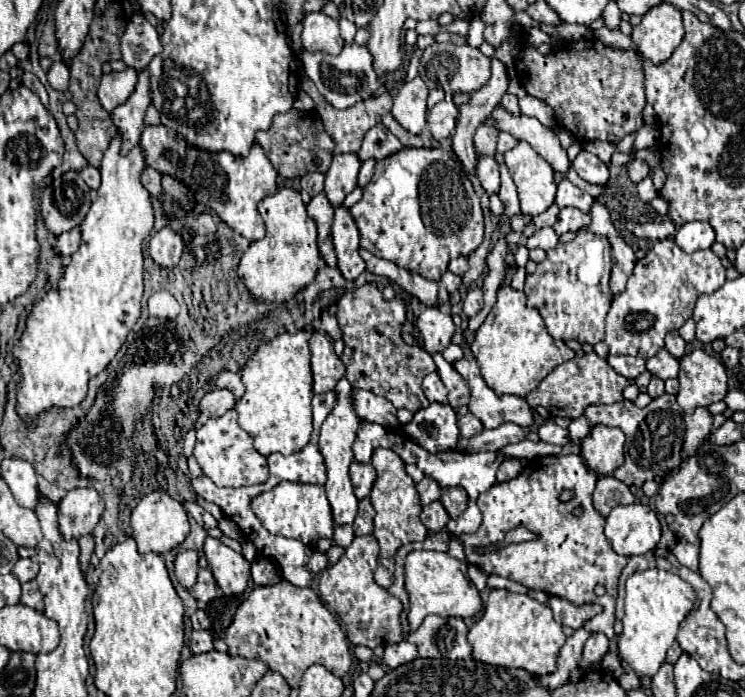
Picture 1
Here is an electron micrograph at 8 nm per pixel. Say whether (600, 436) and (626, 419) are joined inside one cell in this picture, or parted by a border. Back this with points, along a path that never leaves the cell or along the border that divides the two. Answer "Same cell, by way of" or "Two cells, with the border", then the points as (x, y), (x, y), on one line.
Two cells, with the border (592, 426), (606, 425), (607, 427), (621, 428), (621, 431), (625, 434), (624, 463), (622, 467), (619, 467), (613, 473), (613, 476)

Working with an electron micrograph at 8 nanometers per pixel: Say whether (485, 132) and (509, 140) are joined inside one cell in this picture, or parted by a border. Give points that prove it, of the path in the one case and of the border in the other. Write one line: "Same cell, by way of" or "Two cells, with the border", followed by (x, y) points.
Two cells, with the border (496, 156), (496, 146), (500, 132)

